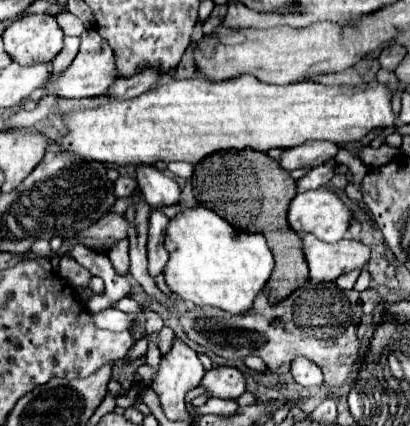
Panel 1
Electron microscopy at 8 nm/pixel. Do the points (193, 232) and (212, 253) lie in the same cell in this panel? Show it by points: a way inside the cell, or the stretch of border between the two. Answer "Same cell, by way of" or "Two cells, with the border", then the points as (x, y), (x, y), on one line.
Same cell, by way of (206, 243)

